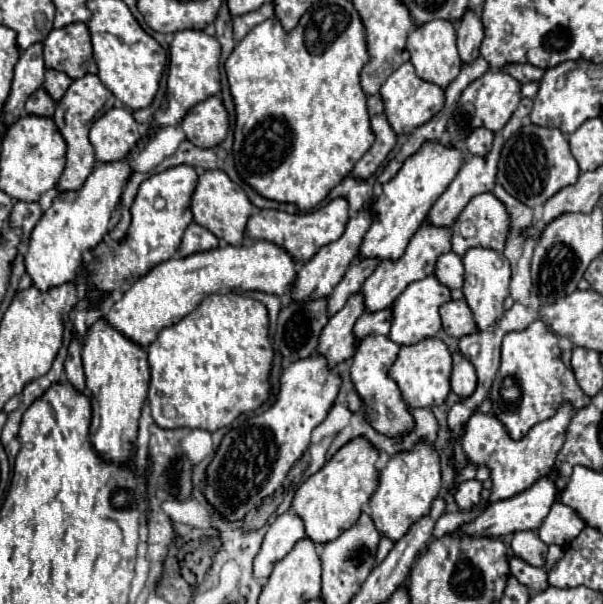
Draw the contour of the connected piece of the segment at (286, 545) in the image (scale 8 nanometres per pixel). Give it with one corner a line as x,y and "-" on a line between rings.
286,511
276,517
276,521
268,527
264,543
254,559
254,575
258,579
266,579
270,569
290,553
294,543
306,535
302,519
294,511

